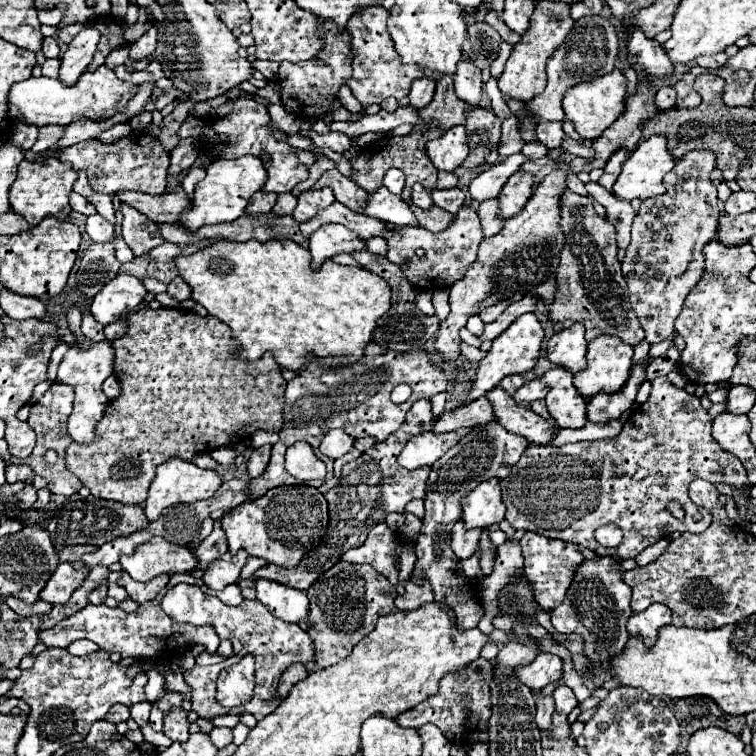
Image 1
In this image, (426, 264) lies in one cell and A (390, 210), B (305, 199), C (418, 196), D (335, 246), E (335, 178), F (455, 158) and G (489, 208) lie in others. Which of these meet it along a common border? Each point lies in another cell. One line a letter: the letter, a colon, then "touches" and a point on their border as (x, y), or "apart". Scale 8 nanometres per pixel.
A: touches (385, 221)
B: touches (317, 212)
C: apart
D: touches (343, 225)
E: touches (347, 205)
F: apart
G: touches (480, 223)

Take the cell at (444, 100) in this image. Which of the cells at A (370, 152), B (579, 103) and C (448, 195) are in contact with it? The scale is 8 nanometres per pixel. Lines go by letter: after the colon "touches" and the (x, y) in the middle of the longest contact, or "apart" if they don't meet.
A: touches (435, 123)
B: apart
C: apart

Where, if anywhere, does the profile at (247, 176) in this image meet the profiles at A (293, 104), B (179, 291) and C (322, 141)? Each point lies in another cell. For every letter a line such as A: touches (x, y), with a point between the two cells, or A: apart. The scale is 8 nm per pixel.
A: apart
B: apart
C: apart

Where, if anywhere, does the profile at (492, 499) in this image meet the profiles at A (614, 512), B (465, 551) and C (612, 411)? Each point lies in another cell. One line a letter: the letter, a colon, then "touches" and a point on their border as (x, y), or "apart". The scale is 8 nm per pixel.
A: touches (501, 499)
B: touches (468, 527)
C: apart

